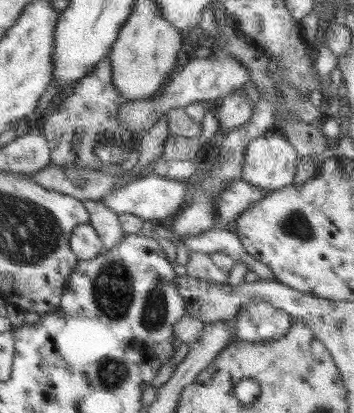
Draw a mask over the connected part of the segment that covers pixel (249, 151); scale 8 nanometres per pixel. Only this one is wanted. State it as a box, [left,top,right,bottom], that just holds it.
[241,130,300,191]

